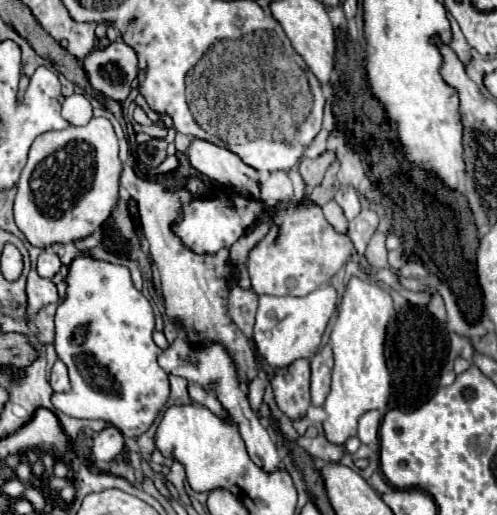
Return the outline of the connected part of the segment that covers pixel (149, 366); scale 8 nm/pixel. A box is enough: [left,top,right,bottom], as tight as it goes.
[52,252,170,438]

